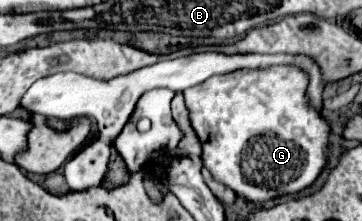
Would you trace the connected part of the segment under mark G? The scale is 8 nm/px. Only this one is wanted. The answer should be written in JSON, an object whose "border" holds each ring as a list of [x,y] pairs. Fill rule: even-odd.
{"border":[[[268,66],[242,68],[236,72],[212,76],[202,84],[186,88],[184,100],[190,124],[202,144],[202,164],[210,170],[214,180],[232,188],[236,196],[262,204],[276,196],[298,194],[312,186],[328,160],[330,124],[316,110],[308,96],[308,74],[296,66]]]}

